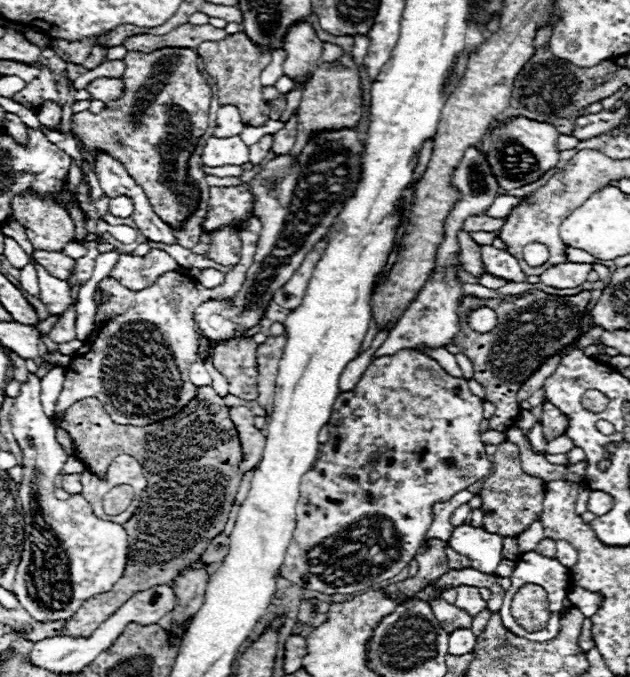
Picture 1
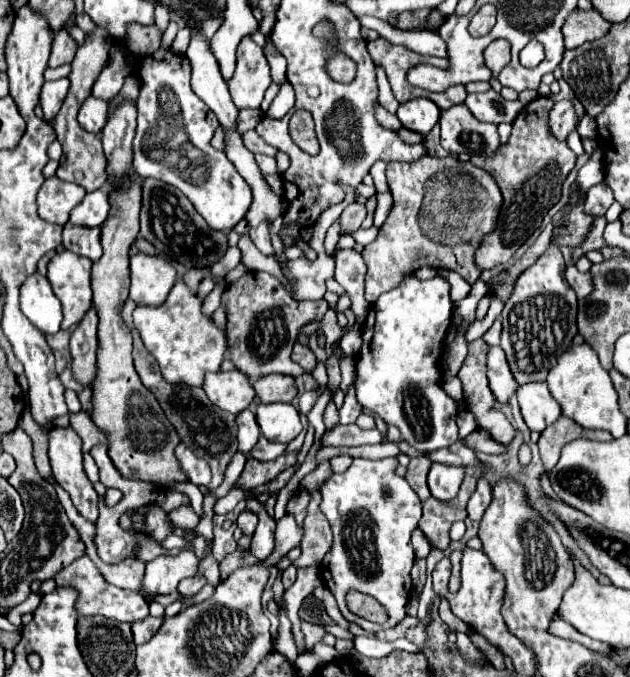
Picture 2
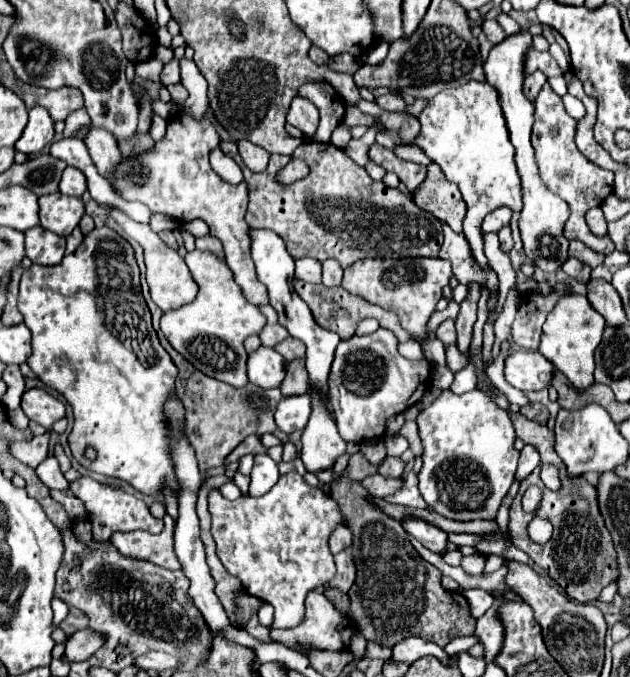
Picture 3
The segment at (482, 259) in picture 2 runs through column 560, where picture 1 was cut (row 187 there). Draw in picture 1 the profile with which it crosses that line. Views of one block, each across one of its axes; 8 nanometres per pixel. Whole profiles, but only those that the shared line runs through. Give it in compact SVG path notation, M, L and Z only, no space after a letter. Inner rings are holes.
M160 48L148 54L128 52L124 62L124 96L108 102L100 114L90 114L90 110L74 114L72 132L84 138L86 158L92 168L96 150L106 150L126 166L156 214L176 226L196 208L198 192L186 184L186 160L208 128L212 88L198 70L198 56L192 48Z

